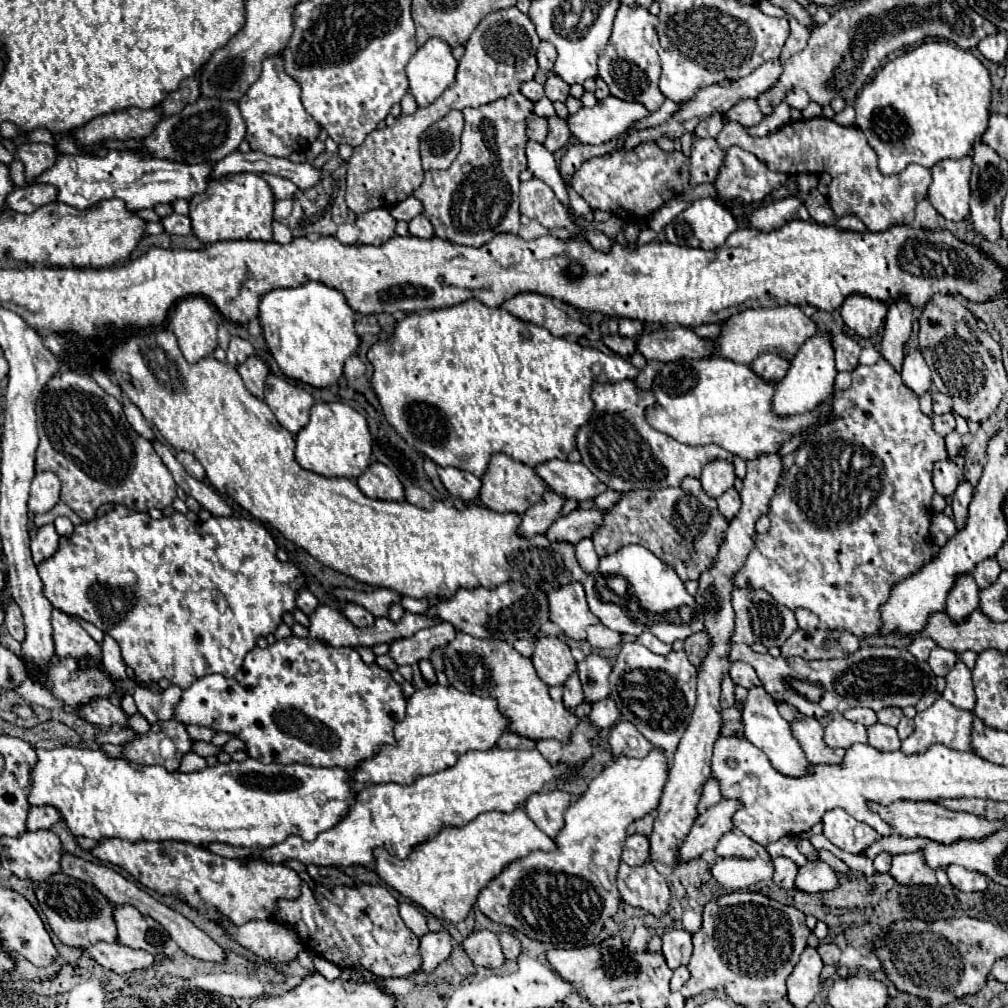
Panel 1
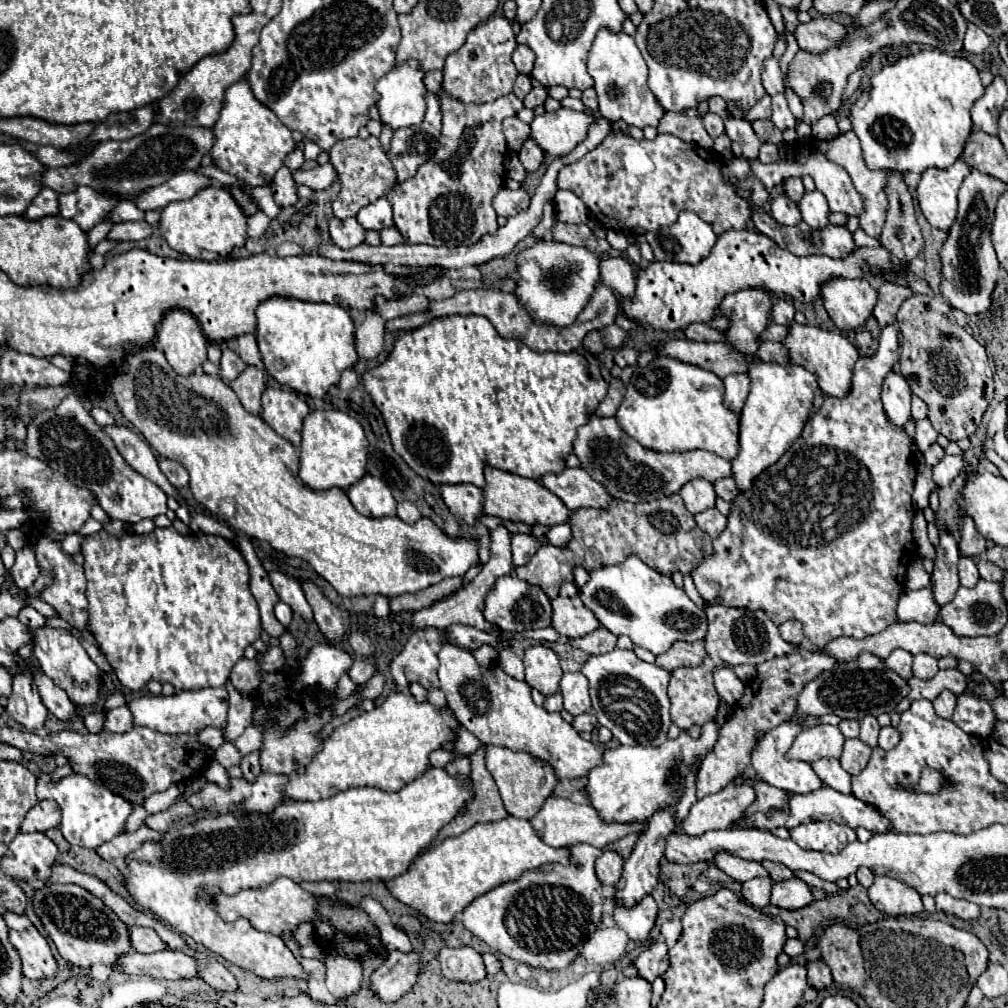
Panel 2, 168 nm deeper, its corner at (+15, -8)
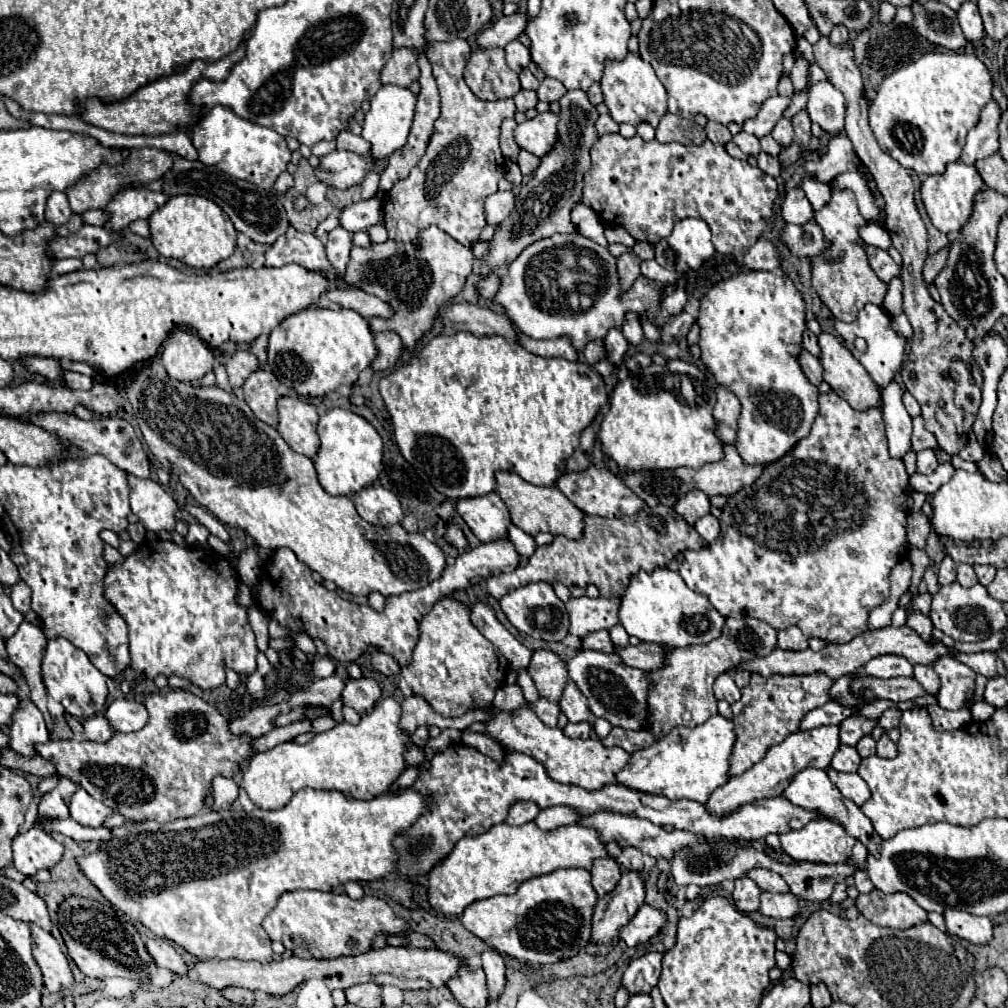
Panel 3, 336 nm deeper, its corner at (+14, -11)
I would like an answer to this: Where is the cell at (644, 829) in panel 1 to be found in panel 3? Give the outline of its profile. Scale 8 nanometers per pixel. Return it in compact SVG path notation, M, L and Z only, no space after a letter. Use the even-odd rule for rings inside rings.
M625 847L623 853L615 861L617 861L621 873L641 871L643 869L643 853L637 847Z

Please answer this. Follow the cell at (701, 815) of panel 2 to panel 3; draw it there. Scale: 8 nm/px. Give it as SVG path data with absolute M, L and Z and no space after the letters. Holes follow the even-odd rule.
M823 725L817 729L791 733L779 745L771 747L767 751L767 755L759 763L755 763L751 769L747 769L745 773L741 773L737 777L731 777L725 785L721 785L707 803L709 803L709 807L713 807L713 811L717 811L717 815L725 815L725 811L737 811L737 807L741 807L741 803L753 803L753 799L769 799L769 797L783 795L783 791L789 787L789 783L793 781L793 777L799 771L803 771L807 767L827 769L837 747L839 747L839 727L837 725Z

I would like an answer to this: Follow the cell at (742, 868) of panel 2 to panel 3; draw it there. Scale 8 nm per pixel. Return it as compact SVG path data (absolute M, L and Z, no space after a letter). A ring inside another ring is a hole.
M753 869L749 871L749 875L761 891L771 891L771 893L789 893L789 885L785 883L785 879L769 869Z

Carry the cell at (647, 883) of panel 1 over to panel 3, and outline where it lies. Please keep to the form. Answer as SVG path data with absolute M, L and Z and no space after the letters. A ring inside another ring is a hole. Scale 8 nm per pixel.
M641 905L635 917L621 929L619 935L627 943L627 947L635 947L657 935L663 925L665 917L657 909L653 909L651 905Z

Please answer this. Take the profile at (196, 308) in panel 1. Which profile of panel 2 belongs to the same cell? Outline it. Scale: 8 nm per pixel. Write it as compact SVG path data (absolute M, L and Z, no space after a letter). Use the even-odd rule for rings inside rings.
M170 310L158 326L156 342L164 350L170 366L188 376L206 360L206 336L196 318L186 310Z

